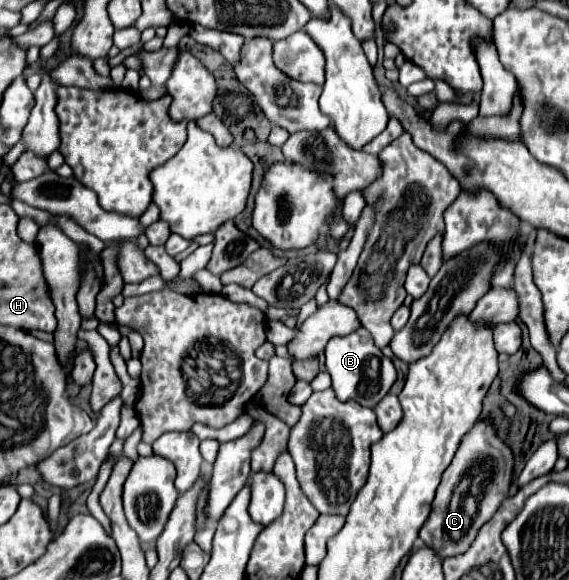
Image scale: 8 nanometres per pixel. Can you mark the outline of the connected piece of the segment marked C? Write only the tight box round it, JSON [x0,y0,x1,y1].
[420,416,514,558]

